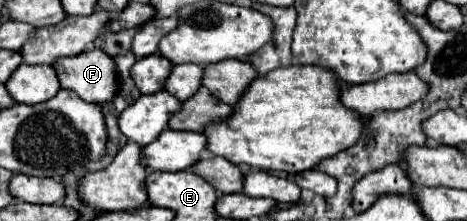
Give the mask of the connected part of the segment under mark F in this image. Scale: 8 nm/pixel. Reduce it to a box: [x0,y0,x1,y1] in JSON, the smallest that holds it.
[53,49,117,103]

